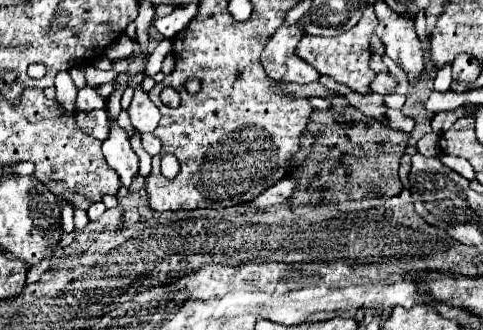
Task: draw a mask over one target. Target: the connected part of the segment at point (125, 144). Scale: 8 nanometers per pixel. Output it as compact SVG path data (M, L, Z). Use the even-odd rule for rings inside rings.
M118 123L110 125L110 137L102 143L106 163L118 173L124 187L130 189L132 181L138 177L138 155L130 147L130 139L120 129Z

